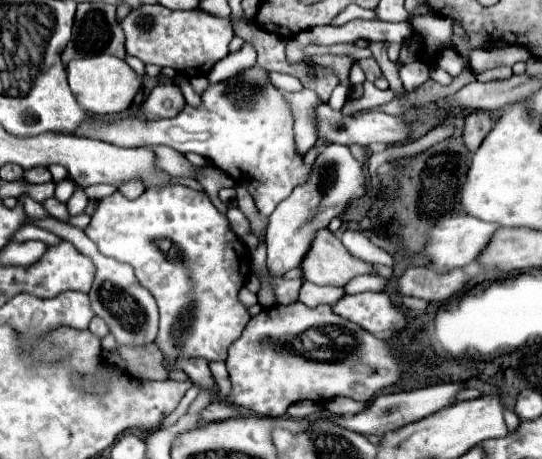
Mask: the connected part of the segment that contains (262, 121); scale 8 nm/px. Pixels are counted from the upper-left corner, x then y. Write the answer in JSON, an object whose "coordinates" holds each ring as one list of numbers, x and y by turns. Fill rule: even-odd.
{"coordinates":[[259,65,241,71,239,75,219,81,219,83,211,83,203,95,201,95,201,105,199,107,191,107,185,105,185,109,173,117,173,119,157,119,157,121,143,121,137,117,127,117,127,119,117,119,117,121,101,121,99,117,89,115,89,121,83,121,75,131,77,137,87,137,87,139,99,139,99,141,107,141,119,147,149,147,149,145,167,145,180,153,199,153,207,159,213,161,213,165,221,171,225,171,237,185,245,187,259,213,269,216,277,207,277,203,281,203,297,185,303,185,309,175,311,175,311,165,303,163,303,155,297,153,297,145,295,145,295,135,293,135,293,111,289,107,289,103,283,97,283,91,277,89,271,81,269,81,269,73,265,69,261,69]]}

